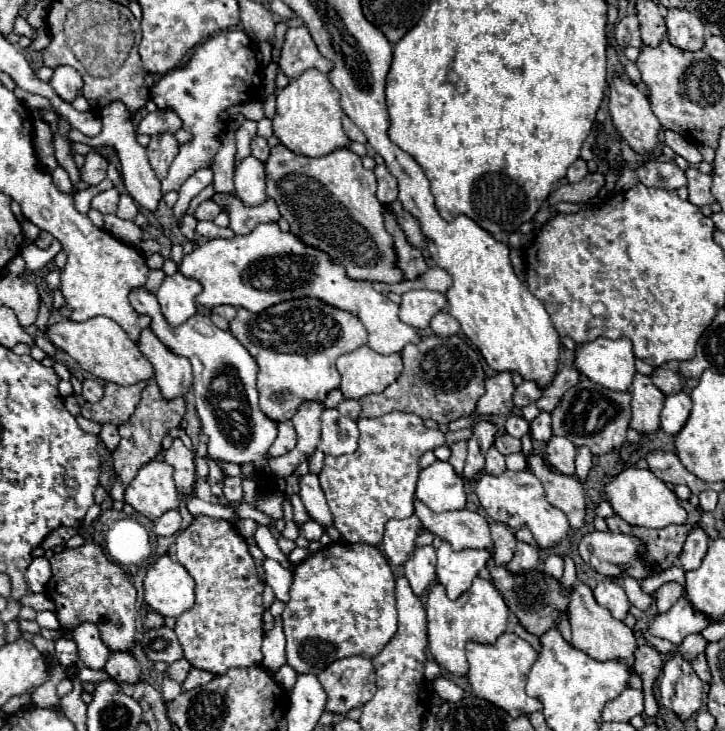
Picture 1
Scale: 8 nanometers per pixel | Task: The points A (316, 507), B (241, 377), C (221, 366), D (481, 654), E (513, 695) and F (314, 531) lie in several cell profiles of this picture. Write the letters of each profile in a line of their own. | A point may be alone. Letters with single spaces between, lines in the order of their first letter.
A
B C
D E
F

